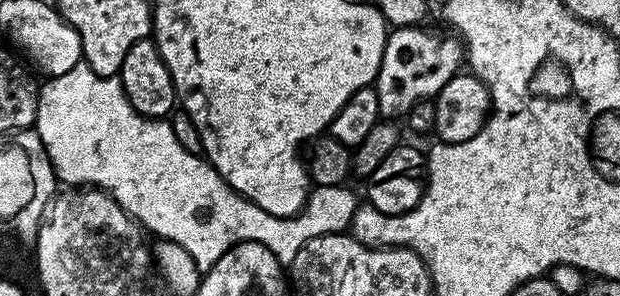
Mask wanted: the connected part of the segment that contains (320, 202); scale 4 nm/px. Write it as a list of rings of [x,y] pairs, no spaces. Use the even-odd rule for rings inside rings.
[[[83,61],[77,62],[69,72],[64,72],[64,76],[56,76],[41,83],[38,92],[36,129],[50,157],[54,177],[59,183],[67,182],[65,185],[70,188],[97,188],[103,190],[106,194],[110,194],[112,200],[116,200],[116,204],[120,204],[120,208],[124,208],[124,212],[130,215],[142,227],[143,231],[149,232],[151,235],[154,233],[153,237],[163,242],[180,244],[180,248],[184,248],[184,252],[188,252],[188,256],[192,256],[192,260],[198,265],[199,271],[202,272],[210,270],[212,264],[216,264],[216,260],[220,260],[220,256],[224,256],[224,252],[228,252],[238,242],[264,244],[264,248],[268,248],[268,252],[272,252],[272,256],[276,256],[278,262],[283,264],[292,263],[296,260],[296,252],[300,252],[300,248],[304,248],[304,244],[308,244],[308,240],[316,240],[320,236],[328,236],[329,234],[347,233],[352,224],[352,216],[356,216],[356,208],[360,204],[360,198],[357,198],[349,190],[349,185],[314,186],[309,196],[306,197],[306,203],[303,204],[301,212],[293,214],[291,218],[281,218],[280,216],[272,216],[272,212],[264,212],[264,208],[252,204],[244,195],[237,194],[220,176],[220,172],[216,172],[214,165],[207,162],[202,154],[188,152],[188,148],[184,148],[184,144],[180,144],[180,140],[176,140],[176,132],[169,121],[160,118],[145,118],[140,112],[136,112],[136,108],[132,108],[121,81],[117,77],[99,78],[98,74],[92,72],[92,68]]]

